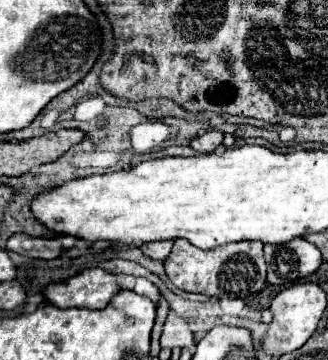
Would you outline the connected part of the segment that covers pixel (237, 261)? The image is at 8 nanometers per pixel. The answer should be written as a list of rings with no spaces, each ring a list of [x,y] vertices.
[[[174,240],[172,252],[164,260],[164,270],[170,282],[184,292],[206,294],[216,298],[246,298],[256,294],[266,284],[266,264],[262,242],[234,242],[212,250],[200,250],[186,240]]]

